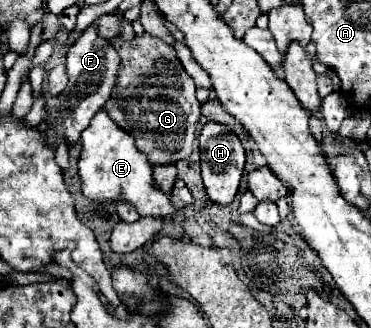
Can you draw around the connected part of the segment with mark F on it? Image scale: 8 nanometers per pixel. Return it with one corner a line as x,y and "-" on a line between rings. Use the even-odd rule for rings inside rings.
92,25
70,47
66,57
68,57
68,61
66,61
66,73
68,73
66,89
62,91
62,95
46,97
46,101
44,101
46,117
42,123
46,125
46,129
50,127
54,131
54,135
46,135
46,143
50,143
50,147
56,147
60,143
76,145
80,141
80,133
88,127
90,119
102,109
106,99
110,99
114,81
118,75
118,67
120,67
118,53
114,51
114,47
108,45
106,39
102,39
96,33
96,29

